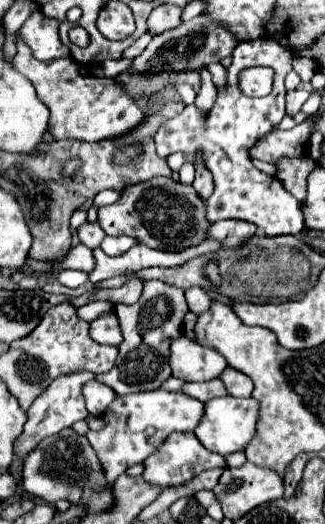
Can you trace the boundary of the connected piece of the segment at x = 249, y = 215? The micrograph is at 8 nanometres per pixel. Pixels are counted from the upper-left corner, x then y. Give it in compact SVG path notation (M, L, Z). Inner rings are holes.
M257 38L237 44L233 50L233 62L227 68L227 84L217 88L217 100L211 110L201 110L195 104L185 106L181 114L161 124L155 134L157 154L167 158L175 152L183 152L185 160L195 164L197 154L201 156L203 166L213 174L215 192L211 202L207 202L209 222L217 220L245 220L255 224L265 236L299 236L305 228L301 204L273 178L263 174L251 164L249 148L265 134L273 130L275 124L285 116L285 76L293 70L293 54L285 46ZM247 66L269 66L275 70L273 92L265 98L245 98L237 90L237 76Z

